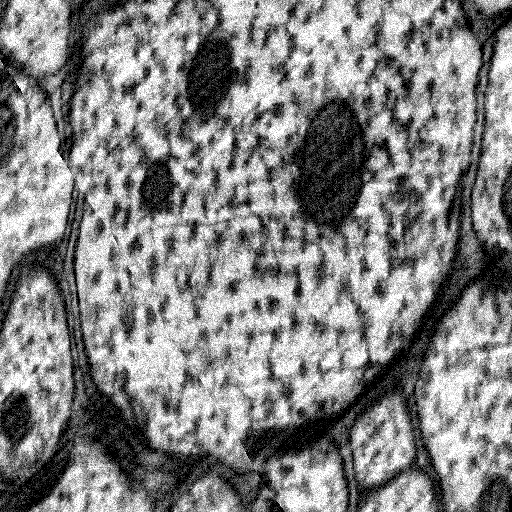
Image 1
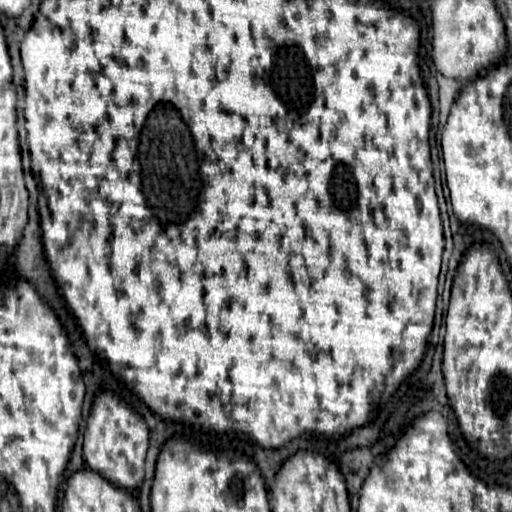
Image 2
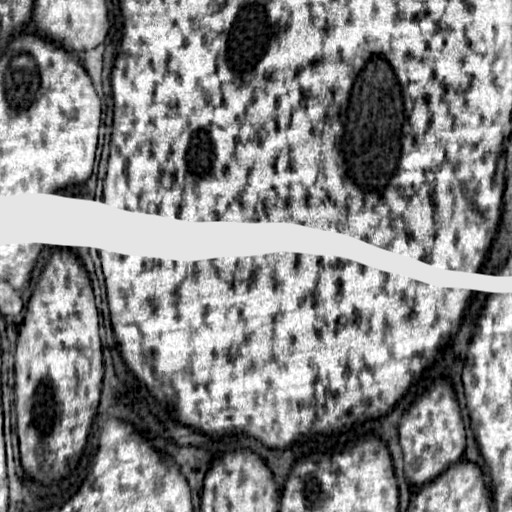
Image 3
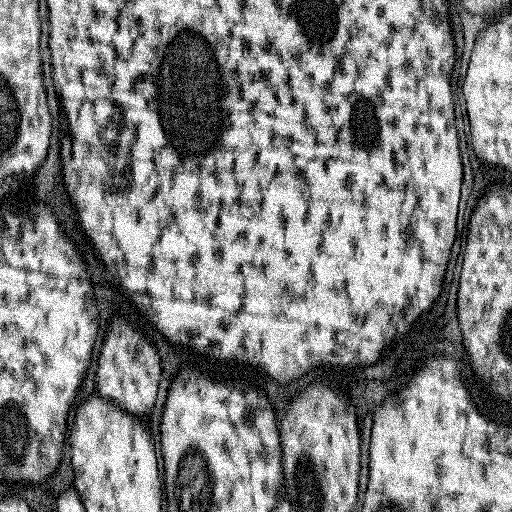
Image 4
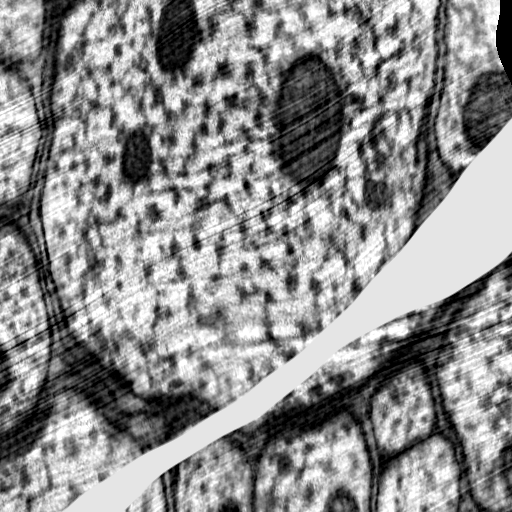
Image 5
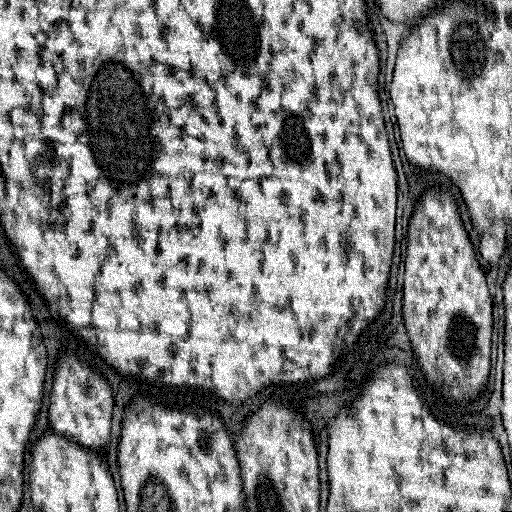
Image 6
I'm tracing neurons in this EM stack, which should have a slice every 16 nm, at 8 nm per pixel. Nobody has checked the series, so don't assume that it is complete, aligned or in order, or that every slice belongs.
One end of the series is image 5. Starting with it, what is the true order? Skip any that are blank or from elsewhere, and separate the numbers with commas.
5, 4, 6, 1, 2, 3

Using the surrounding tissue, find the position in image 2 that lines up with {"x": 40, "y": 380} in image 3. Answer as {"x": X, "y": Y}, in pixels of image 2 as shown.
{"x": 505, "y": 374}

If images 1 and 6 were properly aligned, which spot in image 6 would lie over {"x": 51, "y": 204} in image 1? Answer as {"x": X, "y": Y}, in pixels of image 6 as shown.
{"x": 417, "y": 127}

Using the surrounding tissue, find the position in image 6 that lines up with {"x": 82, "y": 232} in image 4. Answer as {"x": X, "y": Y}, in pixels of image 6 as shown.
{"x": 23, "y": 270}

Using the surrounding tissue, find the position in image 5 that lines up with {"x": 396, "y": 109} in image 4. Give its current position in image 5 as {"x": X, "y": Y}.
{"x": 106, "y": 147}

